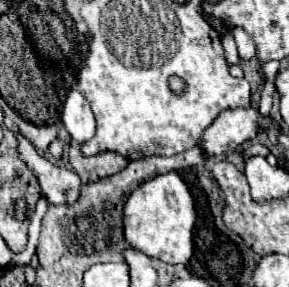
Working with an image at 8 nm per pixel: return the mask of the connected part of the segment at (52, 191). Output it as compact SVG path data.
M18 136L18 152L20 158L28 164L28 168L34 172L34 176L38 178L40 186L42 186L42 194L48 198L50 204L74 204L80 196L82 196L82 182L78 178L78 174L74 170L68 168L60 168L50 164L46 158L42 158L34 146Z

